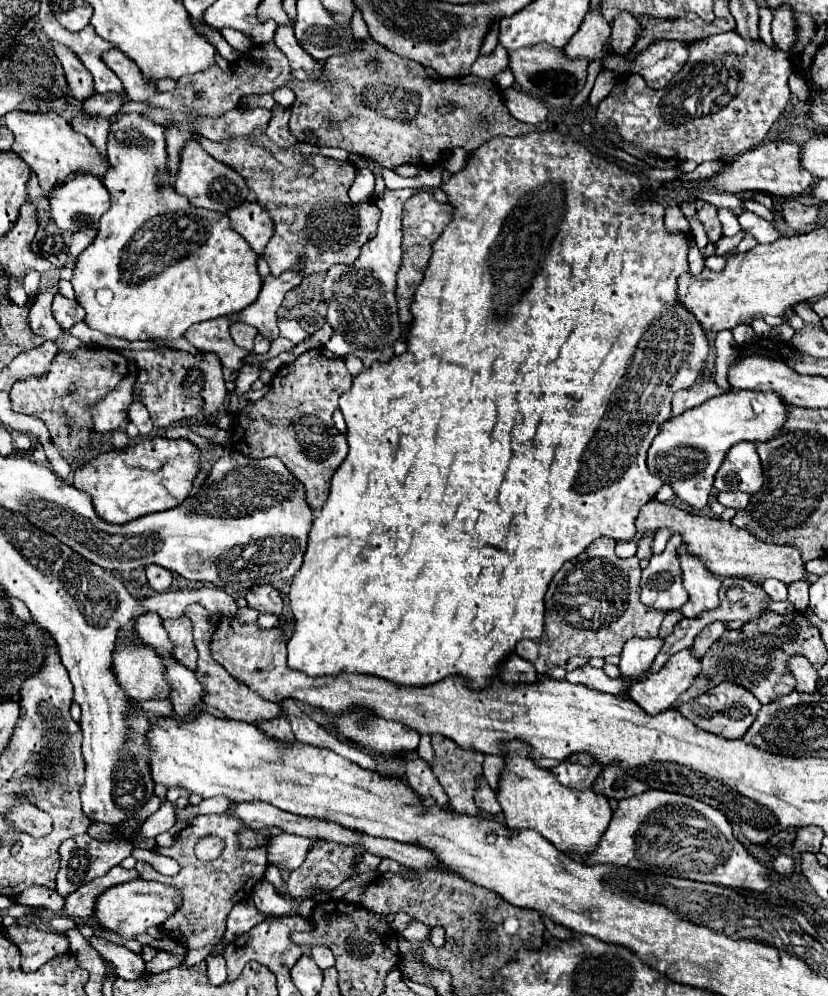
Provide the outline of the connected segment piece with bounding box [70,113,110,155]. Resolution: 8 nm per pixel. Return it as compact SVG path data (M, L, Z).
M78 113L70 121L70 125L74 131L86 135L90 139L90 143L94 143L94 147L98 149L100 155L106 155L106 139L108 139L108 131L110 131L108 119L90 119L90 117Z

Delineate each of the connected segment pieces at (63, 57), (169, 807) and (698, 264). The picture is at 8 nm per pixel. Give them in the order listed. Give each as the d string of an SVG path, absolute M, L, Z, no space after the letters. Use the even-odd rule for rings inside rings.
M54 43L54 53L60 59L62 67L64 67L64 75L68 81L68 87L72 91L72 95L78 101L86 101L90 95L94 95L94 79L88 73L88 69L78 61L78 57L64 45Z
M166 801L154 815L150 815L142 827L140 827L140 833L144 837L156 837L164 831L168 831L172 825L176 823L176 813L174 813L174 805L170 801Z
M692 243L690 249L688 249L688 267L690 267L692 275L696 275L696 273L700 273L704 269L704 257L700 255L696 243Z

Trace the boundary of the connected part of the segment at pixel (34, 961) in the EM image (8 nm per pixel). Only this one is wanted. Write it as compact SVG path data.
M20 923L5 928L6 937L18 945L22 953L22 971L32 973L40 969L46 961L60 953L68 953L70 943L64 935L52 931L40 931L34 925L26 927Z

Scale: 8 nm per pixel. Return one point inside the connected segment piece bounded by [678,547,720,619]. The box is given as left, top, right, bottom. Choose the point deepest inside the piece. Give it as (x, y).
(703, 587)

